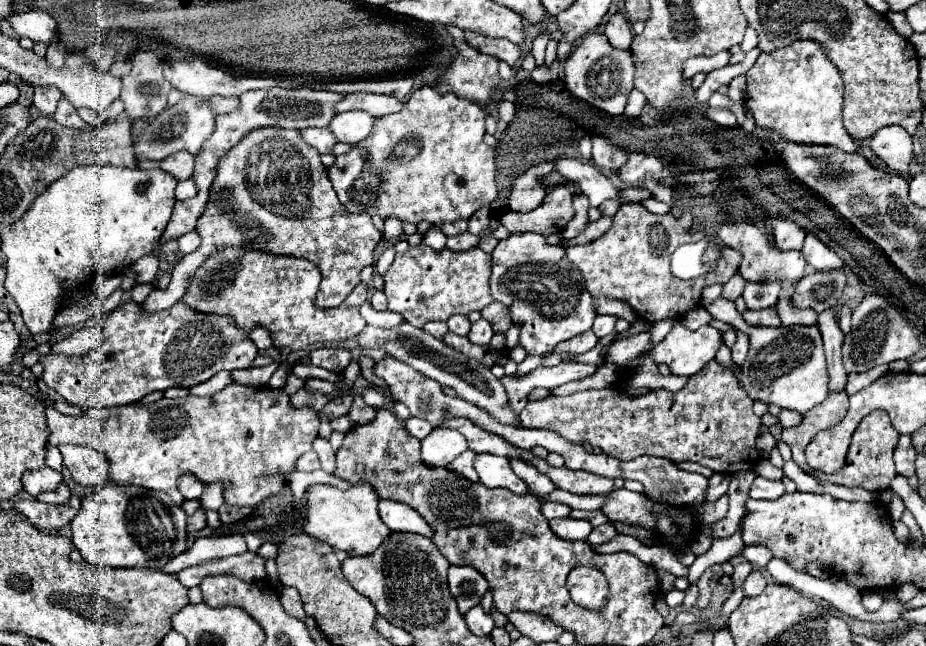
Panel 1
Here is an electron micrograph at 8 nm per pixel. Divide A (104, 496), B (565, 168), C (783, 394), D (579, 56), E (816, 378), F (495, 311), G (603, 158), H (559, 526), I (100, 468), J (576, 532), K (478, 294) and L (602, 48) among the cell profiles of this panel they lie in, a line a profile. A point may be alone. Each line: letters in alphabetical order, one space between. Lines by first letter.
A
B
C E
D L
F
G
H J
I
K

